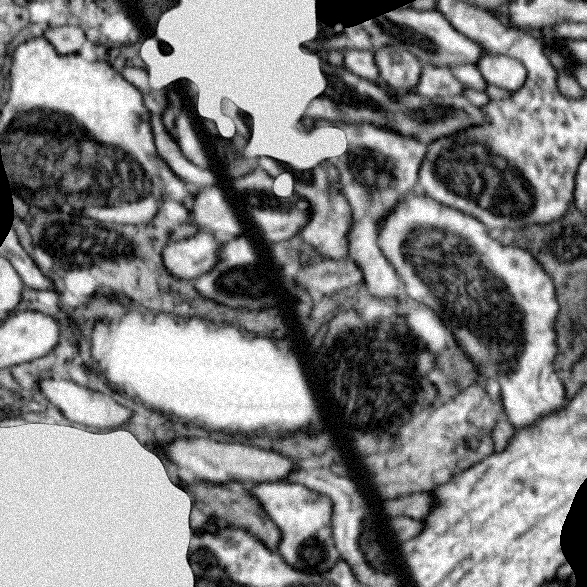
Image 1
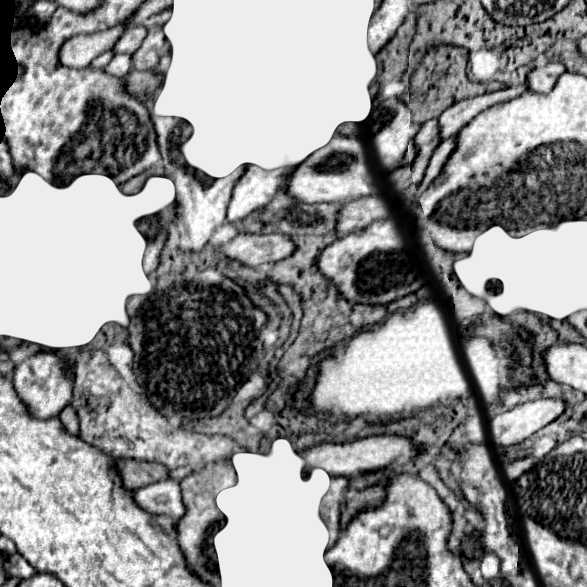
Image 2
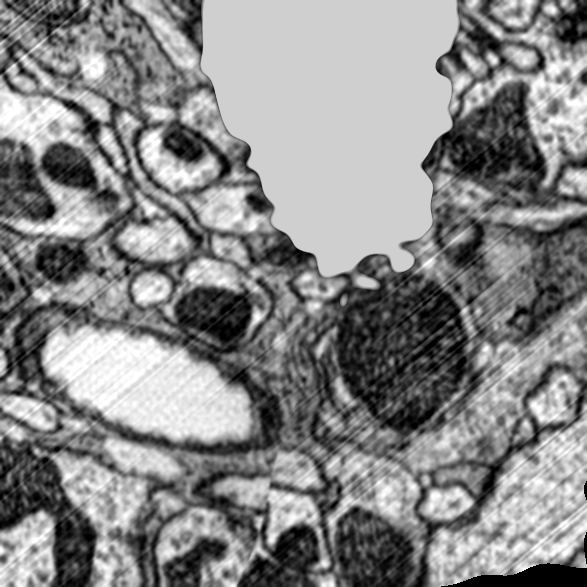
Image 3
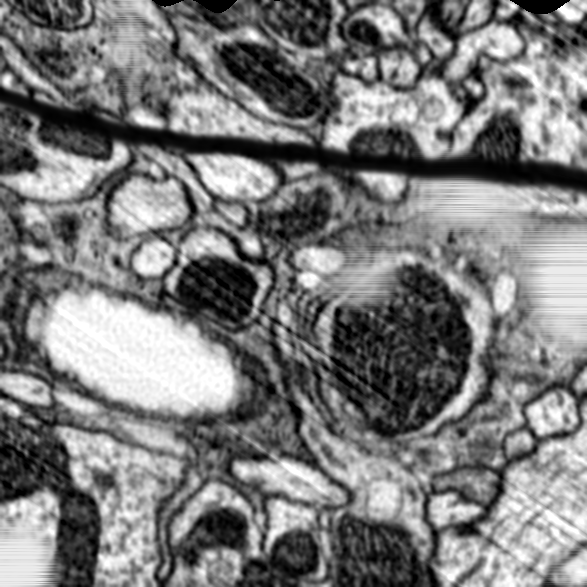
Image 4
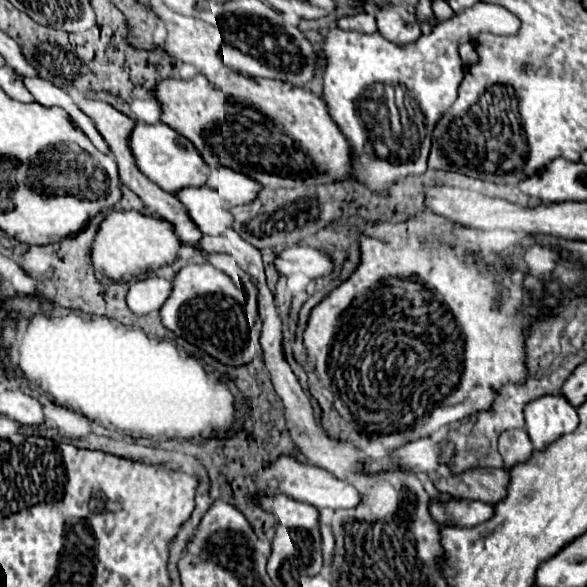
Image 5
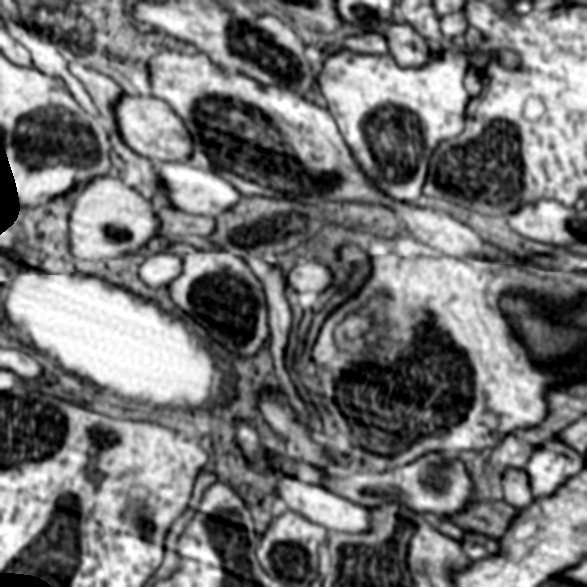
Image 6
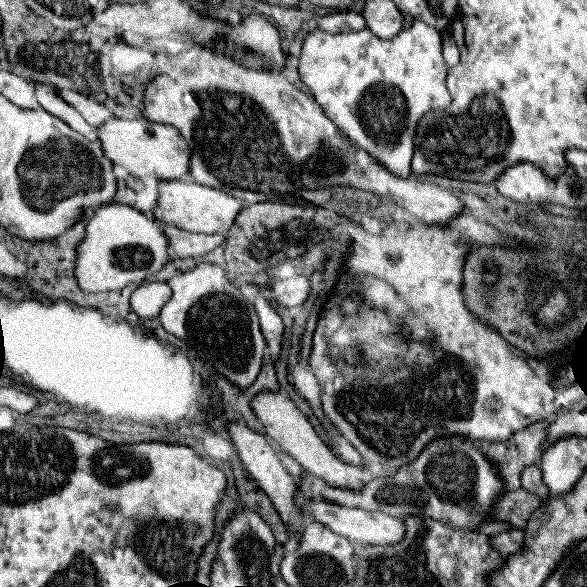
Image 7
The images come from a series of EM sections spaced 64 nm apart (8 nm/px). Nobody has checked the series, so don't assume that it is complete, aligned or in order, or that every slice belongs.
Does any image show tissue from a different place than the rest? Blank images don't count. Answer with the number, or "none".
none

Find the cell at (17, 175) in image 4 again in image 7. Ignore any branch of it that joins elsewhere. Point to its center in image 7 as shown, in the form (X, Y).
(29, 169)

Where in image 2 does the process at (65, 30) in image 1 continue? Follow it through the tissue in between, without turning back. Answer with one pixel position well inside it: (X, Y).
(542, 80)

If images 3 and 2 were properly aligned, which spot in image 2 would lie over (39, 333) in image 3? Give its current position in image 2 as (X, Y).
(529, 339)

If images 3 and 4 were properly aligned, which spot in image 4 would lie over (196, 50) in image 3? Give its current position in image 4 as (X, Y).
(199, 53)

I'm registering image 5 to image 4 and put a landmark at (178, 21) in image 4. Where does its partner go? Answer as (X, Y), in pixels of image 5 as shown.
(183, 21)

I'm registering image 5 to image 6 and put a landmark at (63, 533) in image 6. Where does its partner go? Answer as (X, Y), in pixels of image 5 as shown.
(74, 571)

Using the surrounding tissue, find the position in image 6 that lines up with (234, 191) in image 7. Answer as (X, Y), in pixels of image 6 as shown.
(219, 176)

